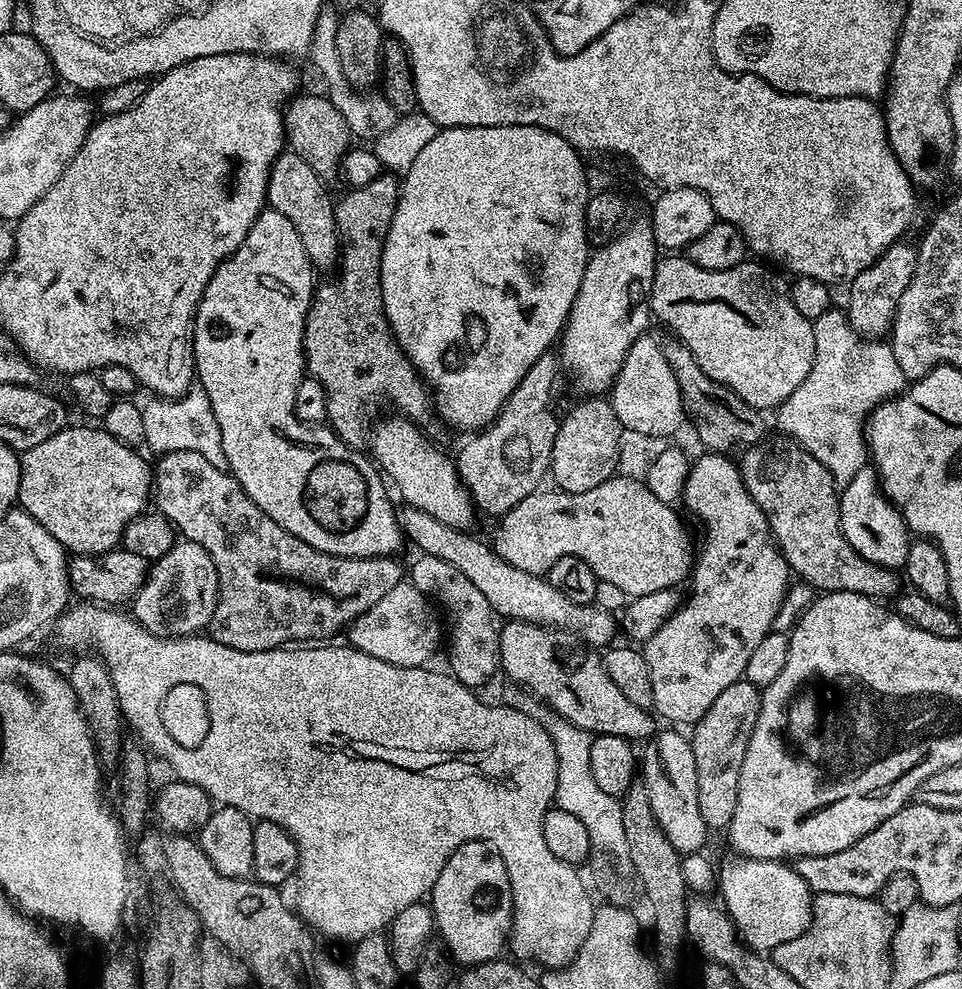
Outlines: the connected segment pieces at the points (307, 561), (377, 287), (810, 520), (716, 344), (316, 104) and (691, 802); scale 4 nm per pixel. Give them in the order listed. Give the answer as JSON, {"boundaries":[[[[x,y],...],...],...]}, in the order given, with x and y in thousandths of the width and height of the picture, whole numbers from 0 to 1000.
{"boundaries":[[[[181,455],[180,457],[172,457],[165,462],[166,465],[160,469],[160,514],[161,517],[167,518],[180,530],[184,539],[190,545],[198,548],[206,548],[220,562],[222,572],[227,576],[227,584],[229,585],[229,600],[225,606],[225,612],[220,618],[218,626],[215,628],[215,642],[226,647],[231,653],[239,653],[243,657],[256,657],[257,659],[275,659],[282,655],[302,652],[302,647],[312,647],[308,649],[337,649],[340,643],[345,643],[348,639],[357,640],[359,636],[365,632],[366,628],[371,627],[377,619],[385,617],[385,613],[389,613],[389,609],[401,605],[401,601],[405,601],[405,597],[410,597],[410,593],[414,593],[422,582],[421,571],[415,570],[415,565],[405,562],[386,562],[385,564],[364,564],[363,562],[344,562],[335,556],[326,556],[326,552],[322,552],[318,548],[314,548],[310,544],[306,544],[306,540],[301,540],[297,536],[293,536],[293,532],[289,532],[289,528],[285,528],[285,524],[281,524],[277,520],[272,520],[272,516],[268,516],[268,512],[264,512],[264,508],[256,499],[256,495],[252,495],[248,487],[241,482],[240,477],[233,473],[220,470],[215,463],[210,463],[210,459],[202,459],[202,455]]],[[[397,176],[393,180],[389,180],[389,184],[385,184],[385,188],[376,188],[375,190],[367,190],[359,193],[359,198],[348,203],[349,208],[349,236],[353,239],[353,258],[351,260],[351,272],[353,276],[346,281],[342,287],[337,287],[327,292],[324,300],[324,308],[318,317],[318,326],[316,327],[316,366],[318,369],[319,379],[325,380],[331,386],[335,386],[335,394],[339,394],[339,415],[341,416],[340,428],[346,437],[353,442],[360,449],[367,451],[373,450],[373,445],[380,441],[380,429],[378,433],[378,408],[409,408],[411,416],[415,420],[429,426],[438,427],[445,421],[445,413],[447,417],[447,404],[443,399],[443,389],[436,376],[432,375],[430,369],[424,365],[424,359],[416,353],[416,347],[412,344],[412,339],[407,336],[406,330],[399,316],[399,306],[397,305],[397,289],[395,288],[395,270],[397,269],[397,249],[401,245],[401,237],[405,224],[410,220],[410,212],[412,211],[412,202],[416,199],[416,186],[413,179],[407,176]]],[[[811,443],[811,446],[807,449],[807,458],[805,458],[804,461],[794,454],[794,451],[774,453],[770,461],[773,462],[768,462],[767,465],[769,482],[773,484],[775,495],[782,501],[784,508],[788,508],[792,520],[796,520],[798,531],[802,536],[802,545],[806,546],[807,551],[810,552],[812,560],[817,564],[820,575],[822,575],[826,581],[828,578],[838,589],[845,590],[846,594],[852,595],[848,597],[851,597],[853,600],[887,599],[888,601],[896,601],[897,603],[905,603],[907,605],[919,605],[915,603],[924,603],[924,605],[927,605],[937,598],[937,583],[932,581],[928,575],[918,574],[909,568],[900,568],[900,564],[896,564],[896,560],[892,560],[892,556],[888,556],[888,552],[884,552],[884,548],[879,548],[879,540],[875,540],[875,536],[873,535],[873,497],[871,496],[871,490],[867,482],[863,479],[863,475],[859,475],[859,471],[854,471],[854,467],[850,467],[850,463],[846,463],[846,459],[842,459],[837,453],[833,453],[831,449],[818,443]]],[[[694,257],[685,264],[678,282],[678,302],[676,315],[695,332],[702,343],[717,350],[717,358],[726,362],[726,370],[742,382],[742,386],[751,386],[767,402],[771,402],[781,413],[791,415],[810,414],[811,410],[838,386],[838,378],[842,378],[848,347],[846,346],[846,328],[839,324],[825,310],[820,284],[810,279],[810,274],[795,269],[793,266],[774,265],[759,273],[730,273],[721,269],[710,258]]],[[[336,95],[309,96],[295,110],[295,129],[297,146],[302,154],[310,156],[310,160],[314,160],[314,164],[338,183],[345,184],[348,178],[350,181],[368,139],[354,112],[345,103]]],[[[699,738],[703,740],[683,739],[677,748],[673,749],[674,756],[667,760],[667,792],[672,795],[672,803],[676,803],[676,819],[680,819],[680,827],[684,827],[684,835],[688,835],[688,839],[692,843],[692,847],[696,847],[696,851],[708,863],[716,861],[727,861],[733,855],[738,838],[734,835],[734,831],[730,831],[730,819],[726,819],[726,779],[721,775],[721,758],[719,757],[719,749],[714,743],[711,744],[710,739]]]]}

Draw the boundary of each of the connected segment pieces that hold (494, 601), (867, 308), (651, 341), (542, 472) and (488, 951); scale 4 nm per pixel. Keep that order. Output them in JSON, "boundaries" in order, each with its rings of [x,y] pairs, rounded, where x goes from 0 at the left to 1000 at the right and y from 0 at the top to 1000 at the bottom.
{"boundaries":[[[[417,513],[414,518],[416,532],[421,543],[424,542],[437,553],[436,557],[443,561],[463,565],[469,571],[480,576],[489,588],[497,593],[511,614],[517,624],[524,623],[528,627],[546,627],[549,631],[563,631],[568,635],[580,635],[594,639],[606,650],[620,657],[628,657],[637,650],[642,643],[642,627],[637,620],[621,615],[619,611],[598,611],[584,601],[584,597],[576,597],[565,582],[547,580],[547,576],[538,576],[530,572],[515,557],[510,551],[498,546],[486,536],[469,534],[455,524],[447,524],[433,514]]],[[[944,246],[926,247],[905,269],[884,284],[886,292],[881,295],[879,319],[888,335],[899,342],[919,342],[927,335],[933,305],[938,305],[938,297],[942,297],[942,289],[946,289],[952,272],[954,251],[951,246]]],[[[670,338],[663,341],[659,350],[655,350],[651,366],[636,386],[634,407],[638,419],[642,419],[642,427],[650,434],[698,443],[713,422],[701,374],[696,374],[696,366],[692,366],[692,358],[688,358],[686,349],[685,343]]],[[[567,358],[551,370],[547,382],[530,398],[530,402],[522,411],[522,415],[516,420],[515,425],[506,433],[496,436],[490,442],[491,445],[478,458],[473,458],[474,473],[478,477],[478,487],[485,493],[492,507],[500,519],[503,518],[512,524],[519,524],[528,518],[543,504],[547,504],[552,497],[558,496],[561,489],[571,480],[574,472],[574,456],[576,455],[576,443],[582,434],[580,421],[574,418],[574,403],[578,400],[578,387],[582,384],[584,369],[577,359]]],[[[502,849],[476,855],[451,892],[447,917],[452,945],[475,976],[517,970],[523,959],[525,962],[532,940],[532,901],[526,872]]]]}

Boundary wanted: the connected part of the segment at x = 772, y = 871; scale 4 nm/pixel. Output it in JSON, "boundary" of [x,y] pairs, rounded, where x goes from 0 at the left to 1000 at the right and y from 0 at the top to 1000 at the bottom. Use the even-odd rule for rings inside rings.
{"boundary":[[[761,868],[746,878],[746,903],[753,909],[752,921],[755,923],[762,939],[770,951],[783,963],[801,965],[813,952],[830,948],[842,936],[844,931],[844,911],[846,903],[840,893],[827,883],[822,873],[810,870],[779,870]]]}

